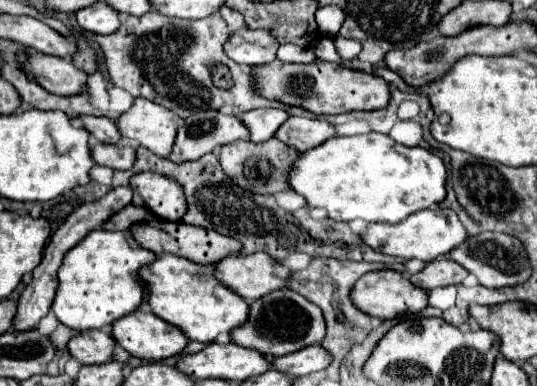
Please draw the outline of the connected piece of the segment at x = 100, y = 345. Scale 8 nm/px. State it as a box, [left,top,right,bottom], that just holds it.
[68,330,116,364]

